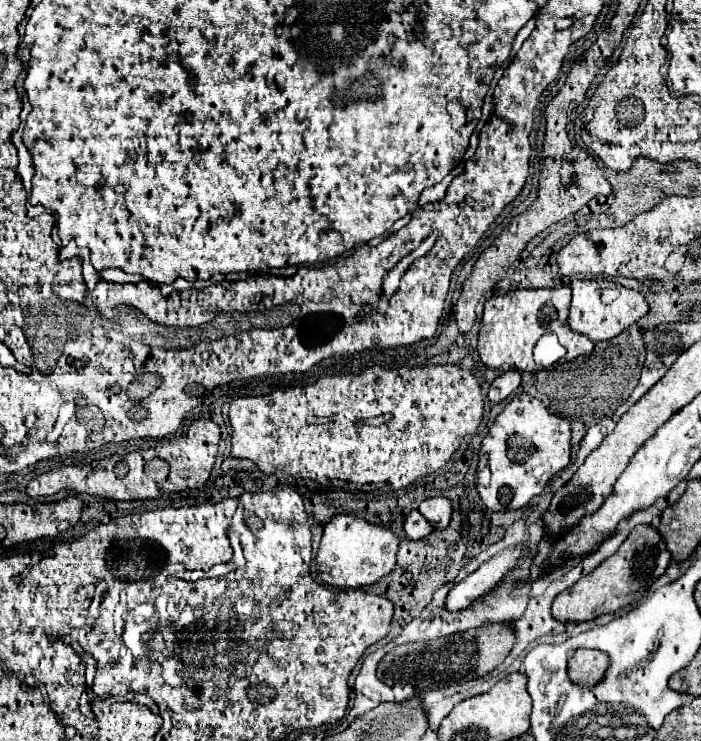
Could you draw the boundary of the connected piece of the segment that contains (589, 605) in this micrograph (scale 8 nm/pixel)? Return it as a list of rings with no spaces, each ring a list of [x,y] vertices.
[[[636,526],[630,532],[630,536],[624,540],[624,544],[610,558],[606,558],[588,576],[582,576],[570,590],[564,590],[554,598],[552,616],[564,624],[566,622],[588,622],[602,614],[616,612],[618,608],[634,604],[646,594],[650,584],[666,572],[670,560],[672,558],[658,530],[654,530],[652,526]]]

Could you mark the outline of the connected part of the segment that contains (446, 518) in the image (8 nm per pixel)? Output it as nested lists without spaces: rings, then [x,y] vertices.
[[[436,496],[436,498],[428,498],[420,504],[420,514],[436,528],[436,530],[444,530],[450,524],[452,518],[452,502],[448,498]]]

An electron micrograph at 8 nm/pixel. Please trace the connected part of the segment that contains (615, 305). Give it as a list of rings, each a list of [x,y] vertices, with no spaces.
[[[574,280],[570,286],[572,286],[572,306],[570,306],[568,324],[570,324],[570,328],[574,332],[580,332],[580,334],[588,336],[594,342],[598,342],[598,340],[612,340],[622,330],[626,330],[636,320],[640,320],[644,314],[648,314],[648,310],[650,310],[650,306],[644,300],[644,296],[640,292],[636,292],[636,290],[628,290],[628,288],[618,286],[620,296],[614,302],[604,304],[600,300],[602,288],[600,288],[598,280]]]

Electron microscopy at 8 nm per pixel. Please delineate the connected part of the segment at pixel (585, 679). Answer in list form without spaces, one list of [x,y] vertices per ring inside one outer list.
[[[576,650],[568,662],[568,674],[578,686],[594,686],[604,678],[608,656],[598,650]]]

